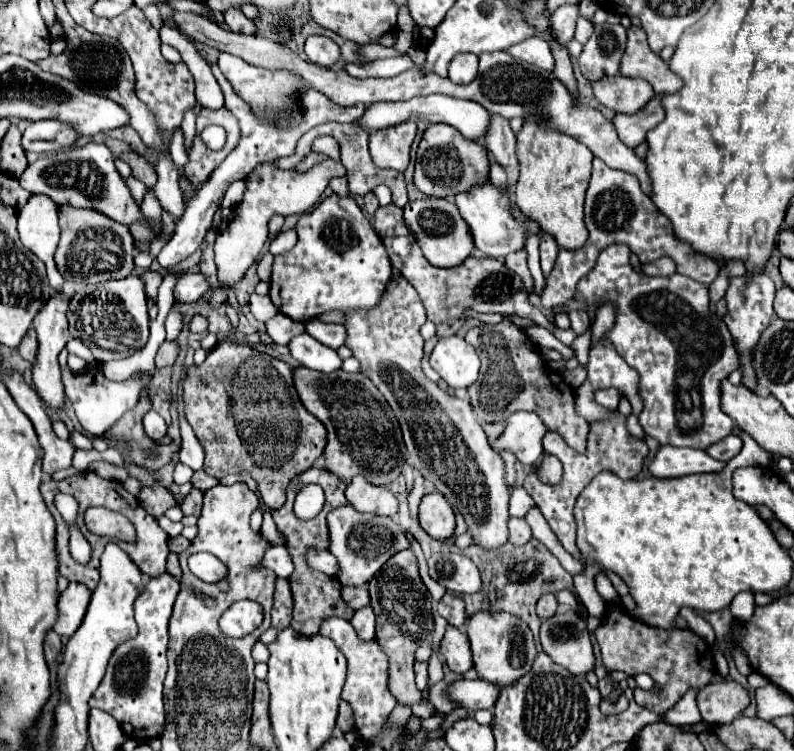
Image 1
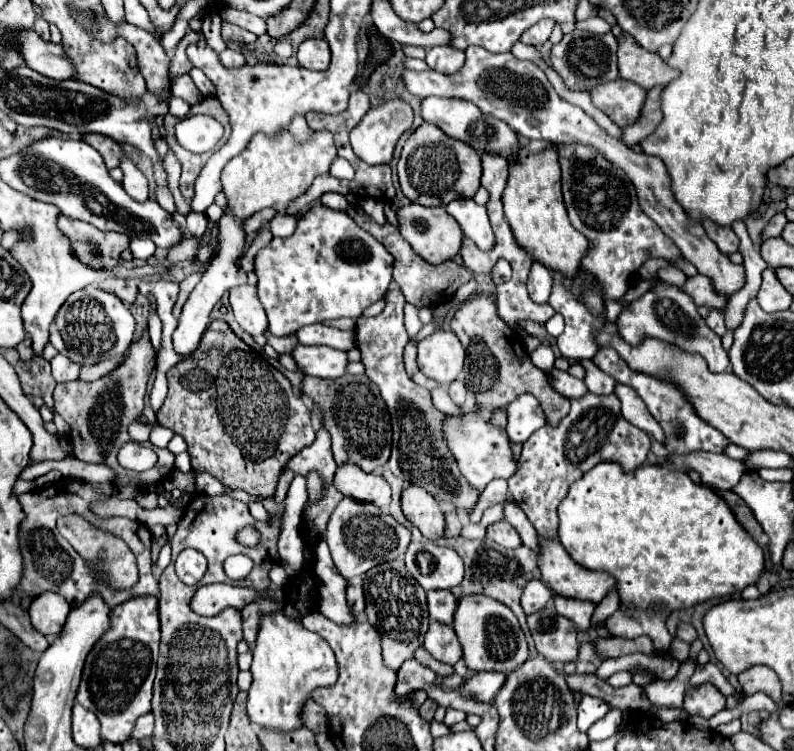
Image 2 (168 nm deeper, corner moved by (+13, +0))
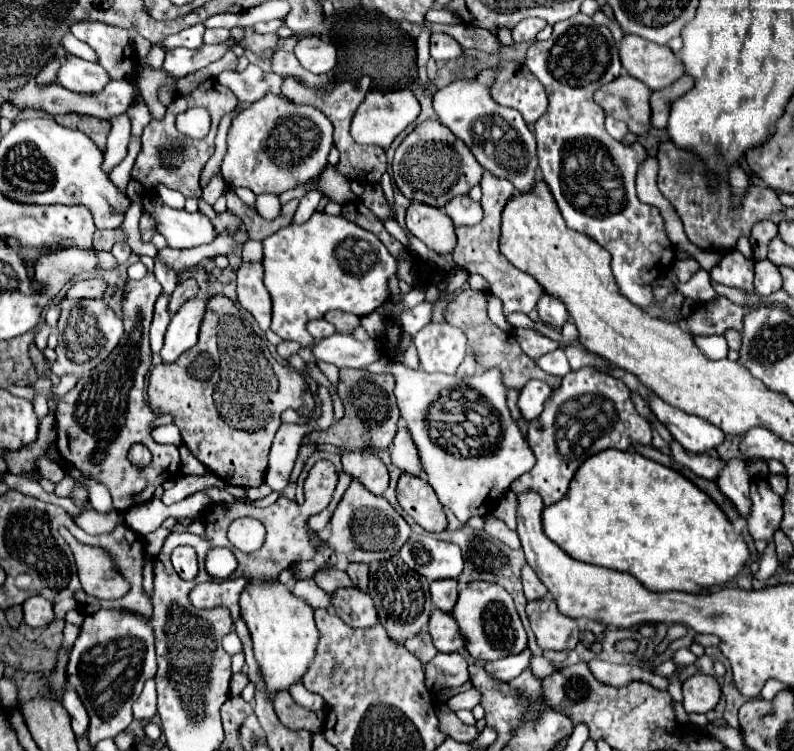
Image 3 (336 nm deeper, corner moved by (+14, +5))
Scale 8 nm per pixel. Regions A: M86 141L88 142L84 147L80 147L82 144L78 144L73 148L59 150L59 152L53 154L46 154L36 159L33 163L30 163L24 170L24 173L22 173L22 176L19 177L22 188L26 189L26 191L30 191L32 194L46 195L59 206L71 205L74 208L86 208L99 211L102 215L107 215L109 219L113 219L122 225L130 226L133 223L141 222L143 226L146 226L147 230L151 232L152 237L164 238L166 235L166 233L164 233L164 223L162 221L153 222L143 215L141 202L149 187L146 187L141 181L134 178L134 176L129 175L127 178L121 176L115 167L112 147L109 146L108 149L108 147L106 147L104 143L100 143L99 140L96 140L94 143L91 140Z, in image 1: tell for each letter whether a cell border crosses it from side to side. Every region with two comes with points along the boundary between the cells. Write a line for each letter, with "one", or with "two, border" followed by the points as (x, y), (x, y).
A: two, border (125, 178), (125, 185), (133, 198), (140, 204)

